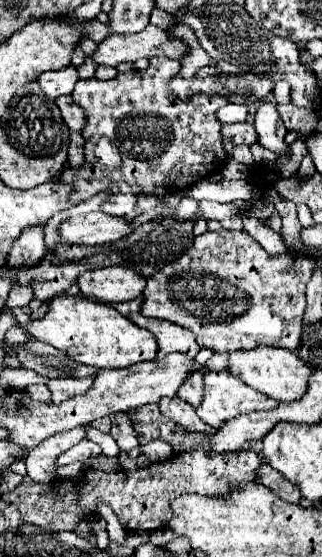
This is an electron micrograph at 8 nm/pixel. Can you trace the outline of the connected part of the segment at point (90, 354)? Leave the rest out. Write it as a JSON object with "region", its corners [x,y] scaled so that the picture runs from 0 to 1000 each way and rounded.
{"region":[[[183,530],[152,540],[146,566],[90,580],[84,598],[115,612],[177,623],[220,645],[301,662],[388,662],[438,648],[469,648],[488,637],[488,612],[475,598],[413,583],[407,573],[382,569],[345,548],[220,530]]]}

